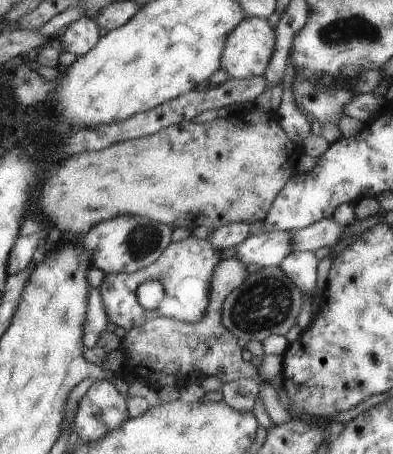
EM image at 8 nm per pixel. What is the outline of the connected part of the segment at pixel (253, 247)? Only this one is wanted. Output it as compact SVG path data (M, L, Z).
M291 231L264 232L248 236L235 247L235 255L243 265L277 266L292 251Z

